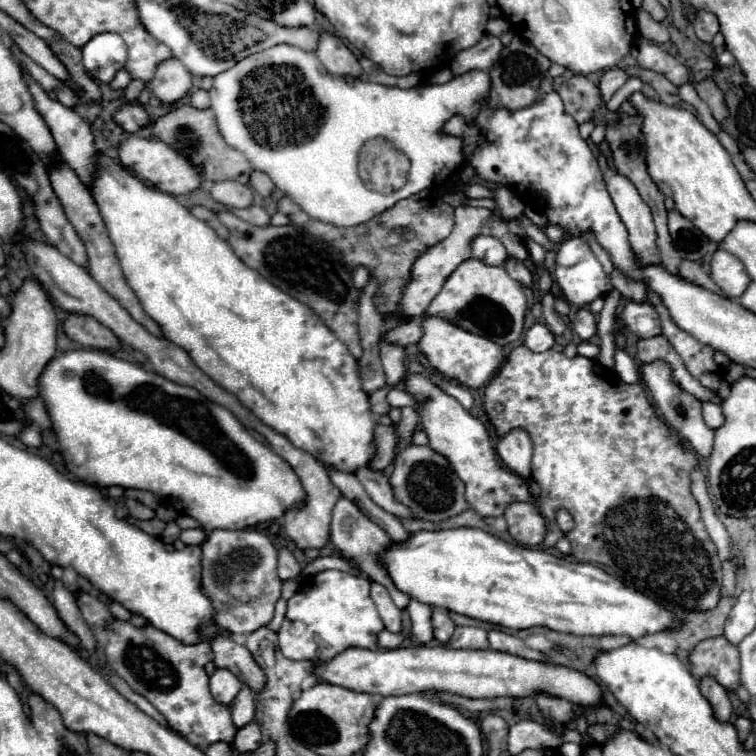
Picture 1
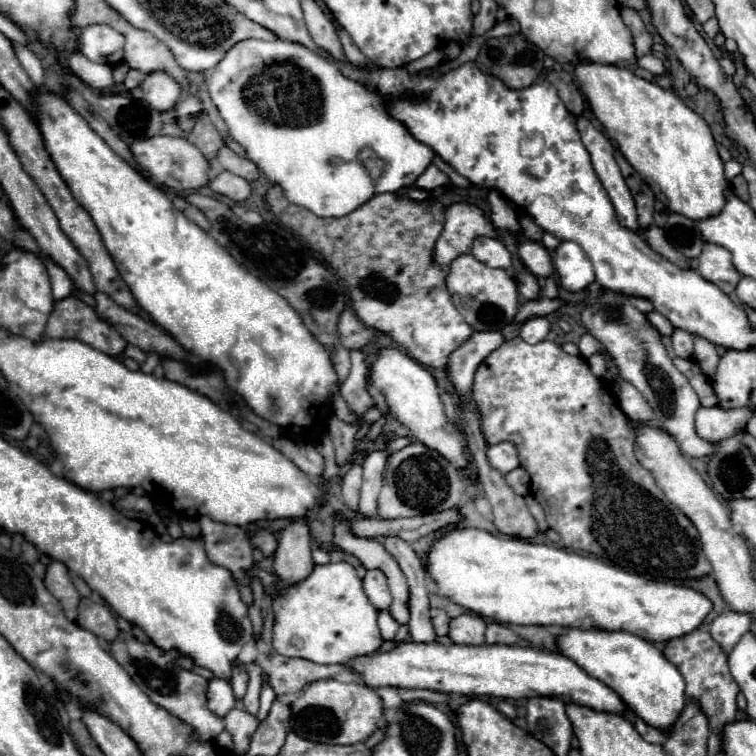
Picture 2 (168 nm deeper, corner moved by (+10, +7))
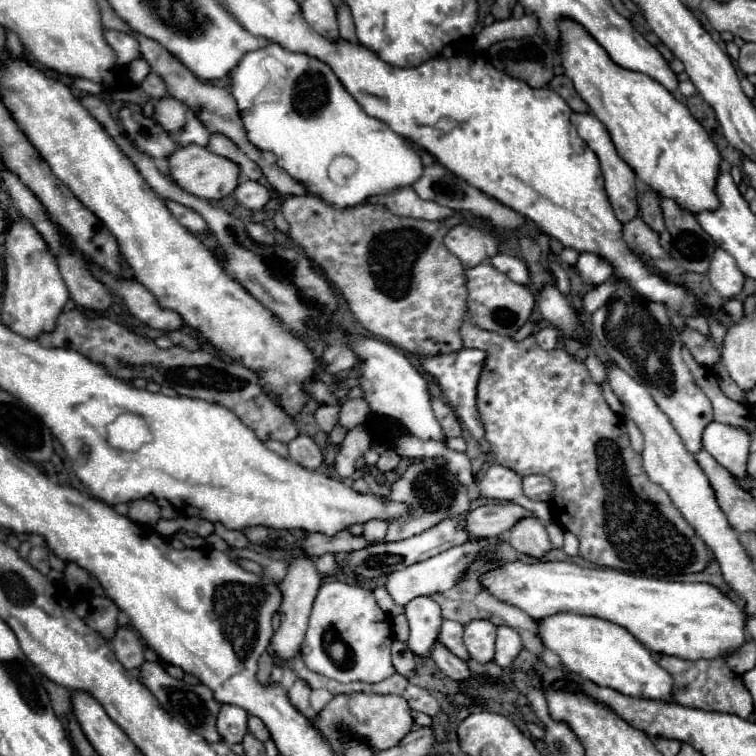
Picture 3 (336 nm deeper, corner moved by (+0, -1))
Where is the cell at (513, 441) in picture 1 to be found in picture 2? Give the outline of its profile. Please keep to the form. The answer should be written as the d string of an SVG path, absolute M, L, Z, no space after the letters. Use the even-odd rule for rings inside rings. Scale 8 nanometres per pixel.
M499 443L499 445L491 445L487 449L487 461L489 465L493 465L493 469L497 469L501 475L507 475L509 471L519 467L519 457L517 457L517 449L513 443Z

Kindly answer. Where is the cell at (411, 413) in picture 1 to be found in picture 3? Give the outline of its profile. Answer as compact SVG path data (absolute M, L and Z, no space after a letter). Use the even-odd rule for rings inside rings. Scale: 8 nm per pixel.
M371 519L365 523L363 535L367 537L367 541L383 541L387 533L387 525L389 523L385 519Z

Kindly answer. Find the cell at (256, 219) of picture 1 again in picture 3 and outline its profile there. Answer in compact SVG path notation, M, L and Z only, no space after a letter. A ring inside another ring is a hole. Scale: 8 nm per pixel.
M247 223L247 233L249 233L257 243L263 243L263 245L271 245L271 243L273 243L273 233L267 231L261 223Z

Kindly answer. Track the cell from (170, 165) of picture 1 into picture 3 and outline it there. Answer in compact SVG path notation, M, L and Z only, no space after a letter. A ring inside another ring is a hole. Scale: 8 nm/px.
M185 145L185 147L177 147L169 157L169 177L175 185L179 185L183 191L201 197L201 199L209 199L209 201L217 201L223 199L225 195L233 193L237 181L239 181L239 169L235 169L233 161L227 161L225 157L219 157L215 153L211 153L207 147L199 147L199 145Z

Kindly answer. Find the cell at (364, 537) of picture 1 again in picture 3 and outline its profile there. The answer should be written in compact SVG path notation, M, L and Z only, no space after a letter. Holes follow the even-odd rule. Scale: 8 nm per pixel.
M415 597L405 605L405 617L411 627L409 649L415 655L429 655L431 641L439 637L439 625L443 621L439 605L431 597Z

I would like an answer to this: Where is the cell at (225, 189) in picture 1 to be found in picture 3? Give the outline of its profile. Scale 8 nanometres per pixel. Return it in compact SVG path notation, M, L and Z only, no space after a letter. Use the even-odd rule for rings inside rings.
M241 181L233 191L233 197L247 209L259 211L269 201L269 189L257 181Z

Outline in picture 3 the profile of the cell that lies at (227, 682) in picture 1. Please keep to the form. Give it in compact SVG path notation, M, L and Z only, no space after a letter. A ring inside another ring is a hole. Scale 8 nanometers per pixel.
M221 705L217 729L225 741L241 743L243 733L247 733L247 711L237 705Z

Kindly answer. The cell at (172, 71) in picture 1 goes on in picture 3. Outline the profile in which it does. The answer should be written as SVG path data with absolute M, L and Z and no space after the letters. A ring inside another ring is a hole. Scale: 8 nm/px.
M161 97L155 101L155 121L169 133L179 131L185 125L187 105L175 97Z

